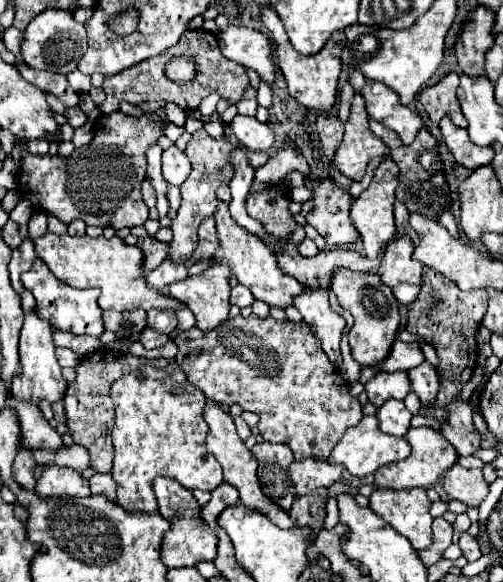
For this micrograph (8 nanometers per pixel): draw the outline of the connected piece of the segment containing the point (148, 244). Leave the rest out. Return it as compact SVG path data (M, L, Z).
M128 235L124 239L126 243L134 243L138 247L144 249L144 255L146 255L146 269L154 269L156 265L160 265L160 261L164 261L164 257L168 255L168 245L158 241L154 235L146 235L146 239L138 239L134 235Z

